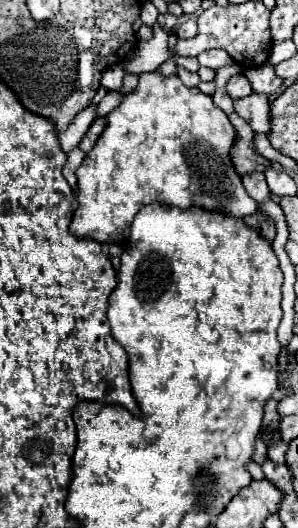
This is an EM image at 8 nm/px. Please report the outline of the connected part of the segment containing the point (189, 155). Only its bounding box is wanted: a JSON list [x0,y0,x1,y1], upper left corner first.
[70,72,258,246]

